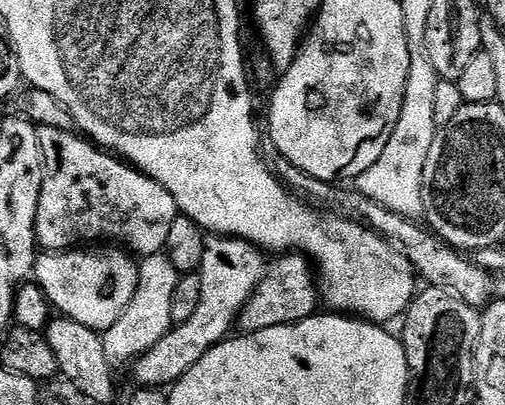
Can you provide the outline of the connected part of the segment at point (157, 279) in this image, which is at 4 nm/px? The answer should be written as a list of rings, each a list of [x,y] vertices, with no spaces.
[[[158,252],[153,257],[145,257],[138,265],[140,274],[136,283],[136,290],[130,299],[126,311],[114,323],[114,327],[103,330],[104,354],[106,359],[113,363],[125,361],[130,363],[147,349],[152,349],[158,339],[162,339],[168,330],[173,328],[174,322],[170,315],[170,303],[174,303],[174,291],[178,274],[176,268],[170,263],[170,259]]]

